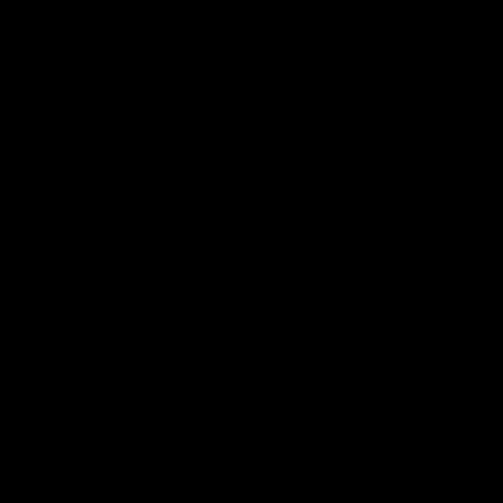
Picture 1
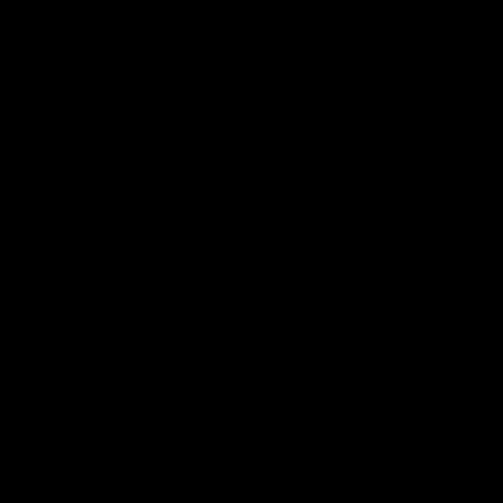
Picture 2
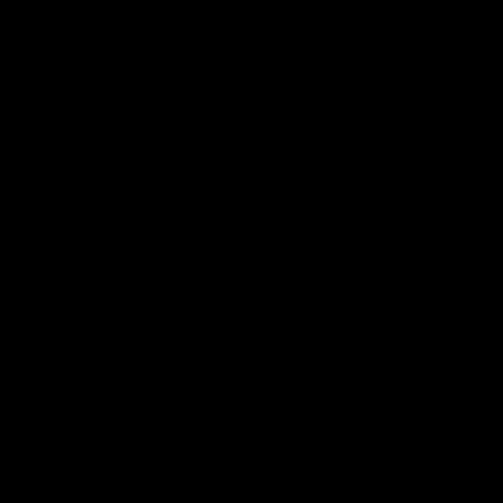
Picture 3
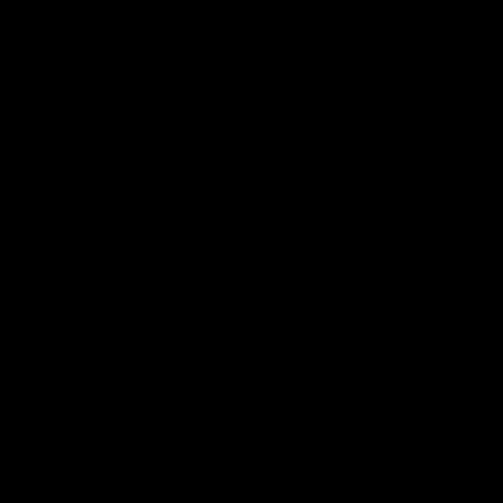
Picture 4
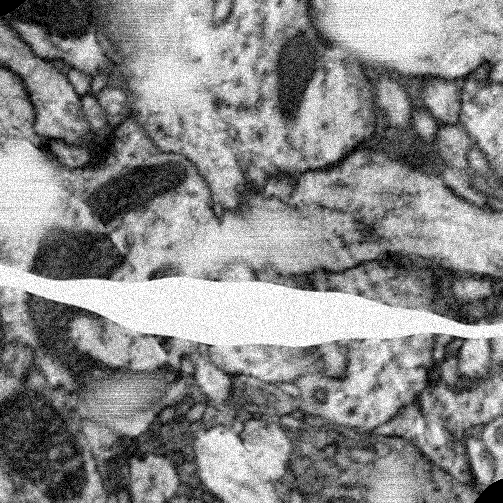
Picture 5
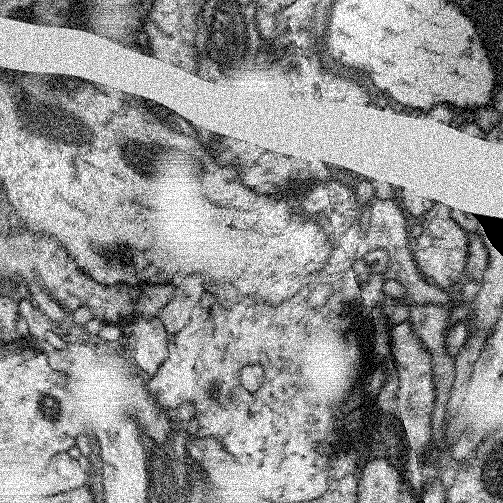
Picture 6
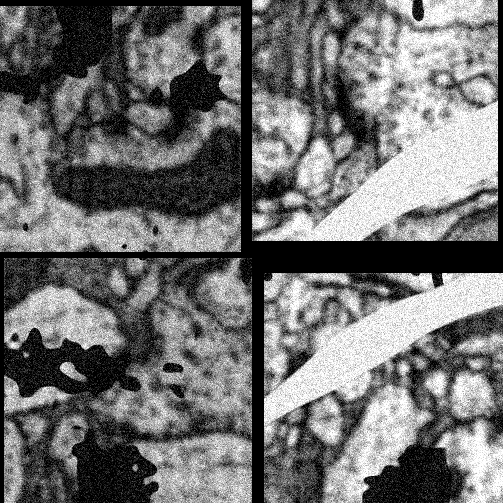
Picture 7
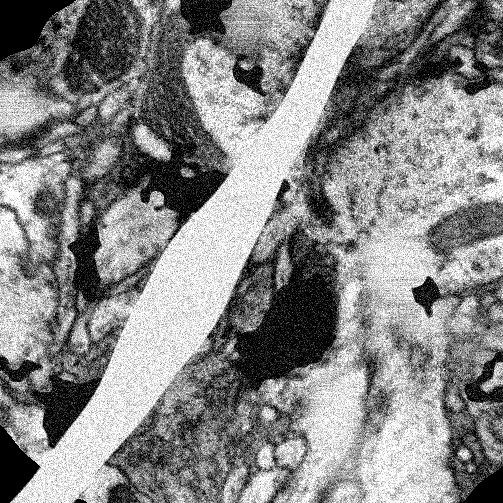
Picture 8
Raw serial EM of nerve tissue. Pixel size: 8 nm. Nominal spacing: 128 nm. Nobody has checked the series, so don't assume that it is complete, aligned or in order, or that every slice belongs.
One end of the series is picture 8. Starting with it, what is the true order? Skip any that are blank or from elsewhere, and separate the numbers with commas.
8, 5, 7, 6

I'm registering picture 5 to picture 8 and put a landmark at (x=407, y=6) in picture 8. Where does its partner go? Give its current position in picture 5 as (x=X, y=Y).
(x=54, y=107)

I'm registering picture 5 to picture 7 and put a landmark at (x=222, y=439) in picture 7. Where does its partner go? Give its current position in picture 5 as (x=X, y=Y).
(x=268, y=170)

